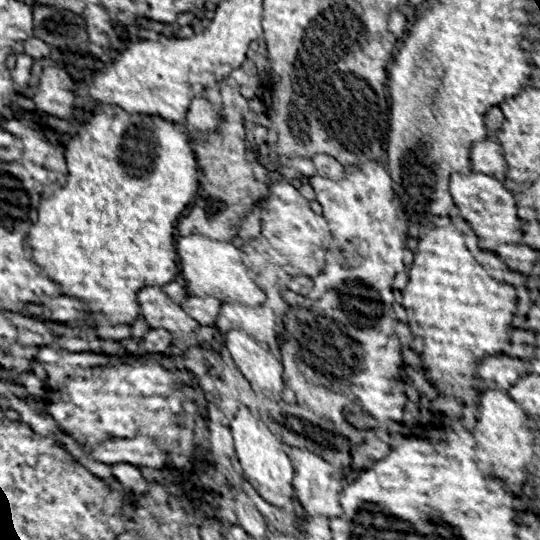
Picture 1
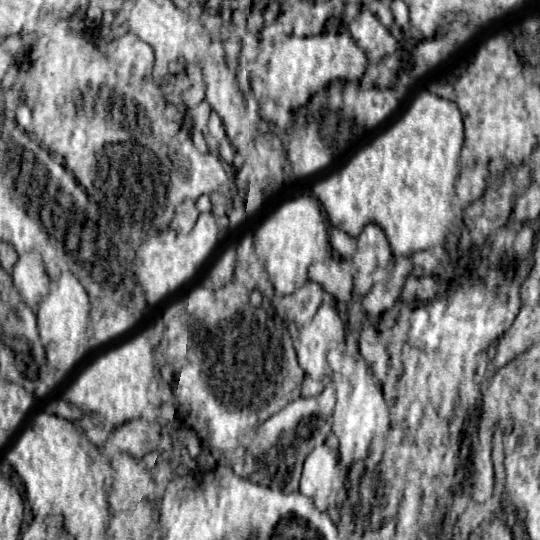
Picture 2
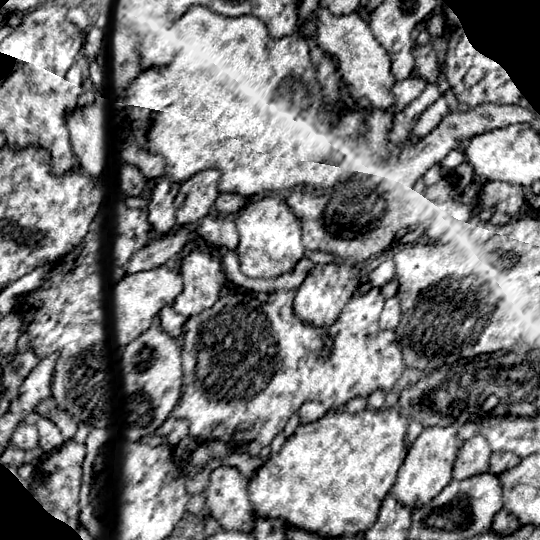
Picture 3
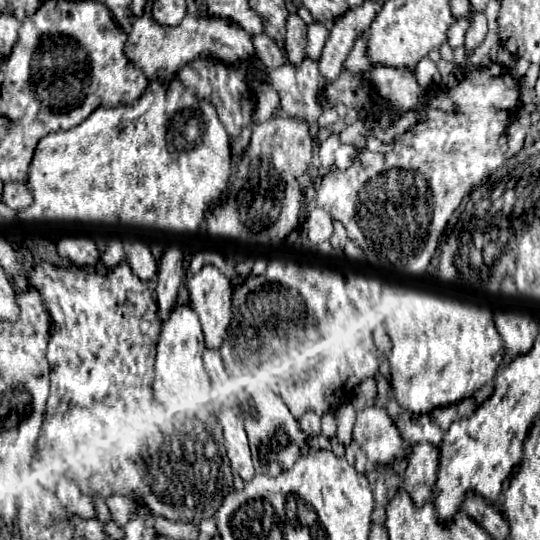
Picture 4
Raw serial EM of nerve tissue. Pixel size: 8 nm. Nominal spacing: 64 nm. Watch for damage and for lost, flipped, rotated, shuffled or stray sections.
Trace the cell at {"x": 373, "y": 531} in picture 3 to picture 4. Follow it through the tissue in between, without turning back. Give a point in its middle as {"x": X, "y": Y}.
{"x": 517, "y": 326}

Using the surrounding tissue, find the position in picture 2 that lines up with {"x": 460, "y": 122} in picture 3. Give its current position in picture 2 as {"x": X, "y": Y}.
{"x": 203, "y": 20}

